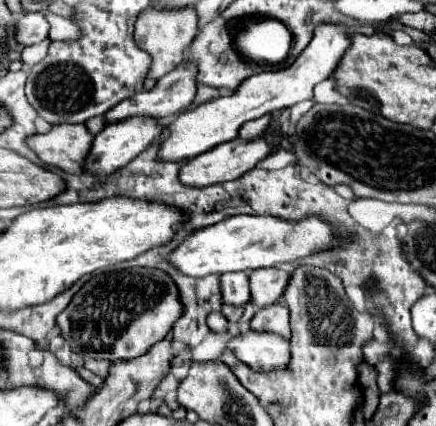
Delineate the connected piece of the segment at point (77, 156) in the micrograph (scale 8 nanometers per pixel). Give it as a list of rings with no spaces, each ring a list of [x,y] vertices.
[[[54,125],[46,135],[28,137],[28,145],[36,151],[36,155],[66,173],[82,173],[82,165],[90,153],[94,135],[86,129],[86,125]]]

